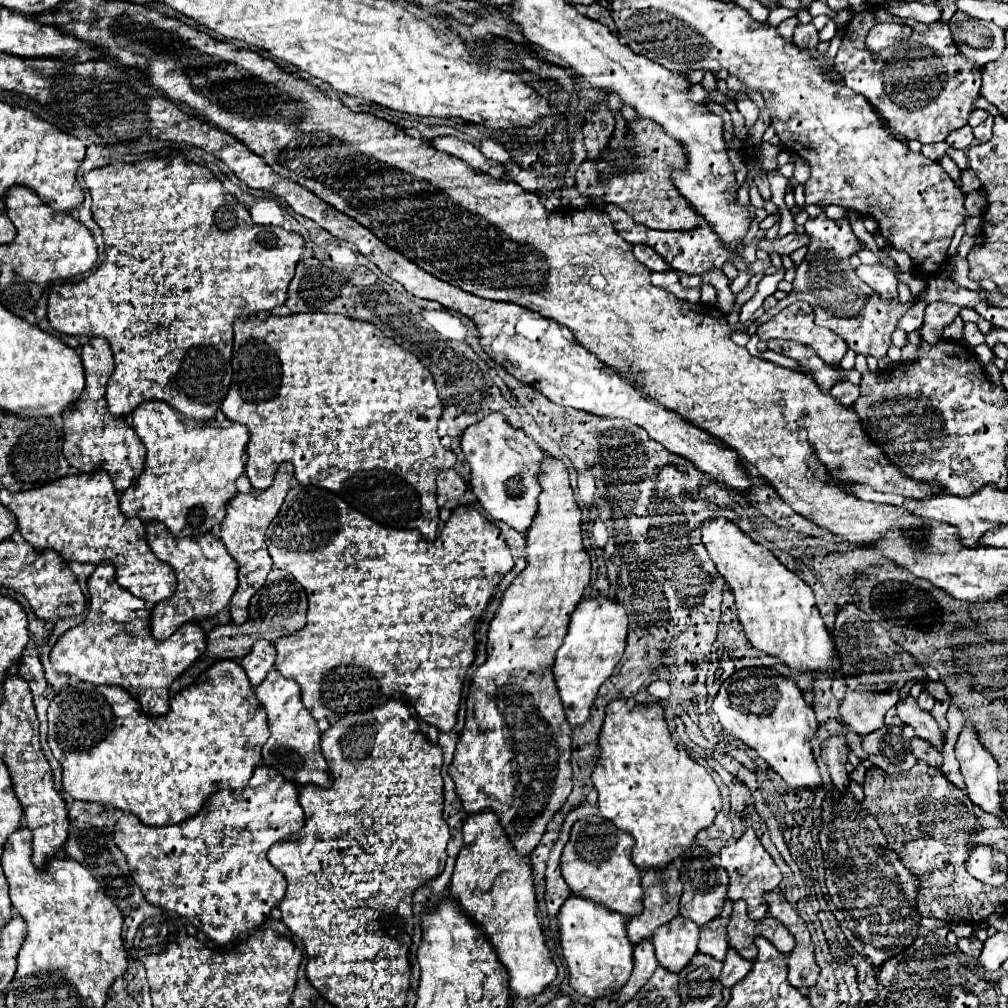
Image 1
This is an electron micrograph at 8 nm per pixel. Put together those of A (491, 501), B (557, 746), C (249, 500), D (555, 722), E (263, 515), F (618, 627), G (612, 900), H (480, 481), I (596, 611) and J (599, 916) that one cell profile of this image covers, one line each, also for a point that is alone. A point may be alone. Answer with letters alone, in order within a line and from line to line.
A H
B D
C E
F I
G
J

